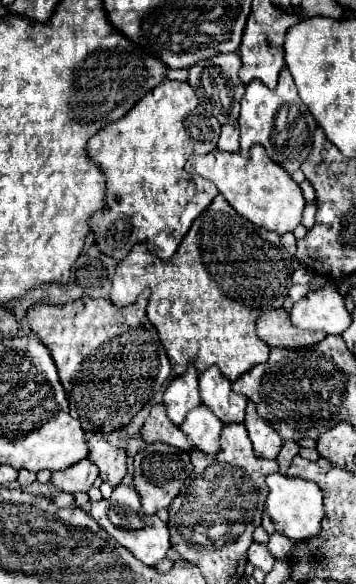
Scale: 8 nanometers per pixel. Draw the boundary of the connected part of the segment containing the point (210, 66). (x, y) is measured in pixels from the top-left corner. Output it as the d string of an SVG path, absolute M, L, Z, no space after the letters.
M230 52L230 54L214 54L208 60L196 62L190 68L190 76L188 76L188 84L194 88L194 92L198 94L198 100L222 122L232 122L234 118L238 118L240 112L240 98L244 96L244 84L238 78L238 70L242 68L240 56L238 52Z

